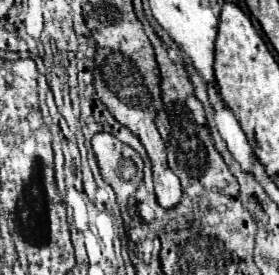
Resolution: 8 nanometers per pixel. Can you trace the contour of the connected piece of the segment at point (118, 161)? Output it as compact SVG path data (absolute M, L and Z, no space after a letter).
M106 132L94 134L94 138L92 138L92 150L96 154L98 168L100 168L100 174L102 174L104 182L108 182L114 188L114 192L116 192L116 200L118 200L118 206L120 206L120 212L122 212L126 228L136 226L138 222L142 222L142 218L138 216L138 208L136 208L138 202L134 198L136 188L142 182L142 168L144 168L142 158L136 154L134 148L122 144L118 138L114 138L112 134L106 134Z

